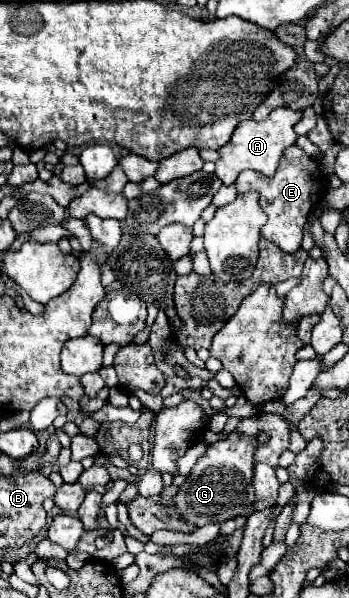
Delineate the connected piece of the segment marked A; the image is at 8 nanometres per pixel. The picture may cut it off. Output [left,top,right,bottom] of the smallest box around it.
[215,108,303,186]

